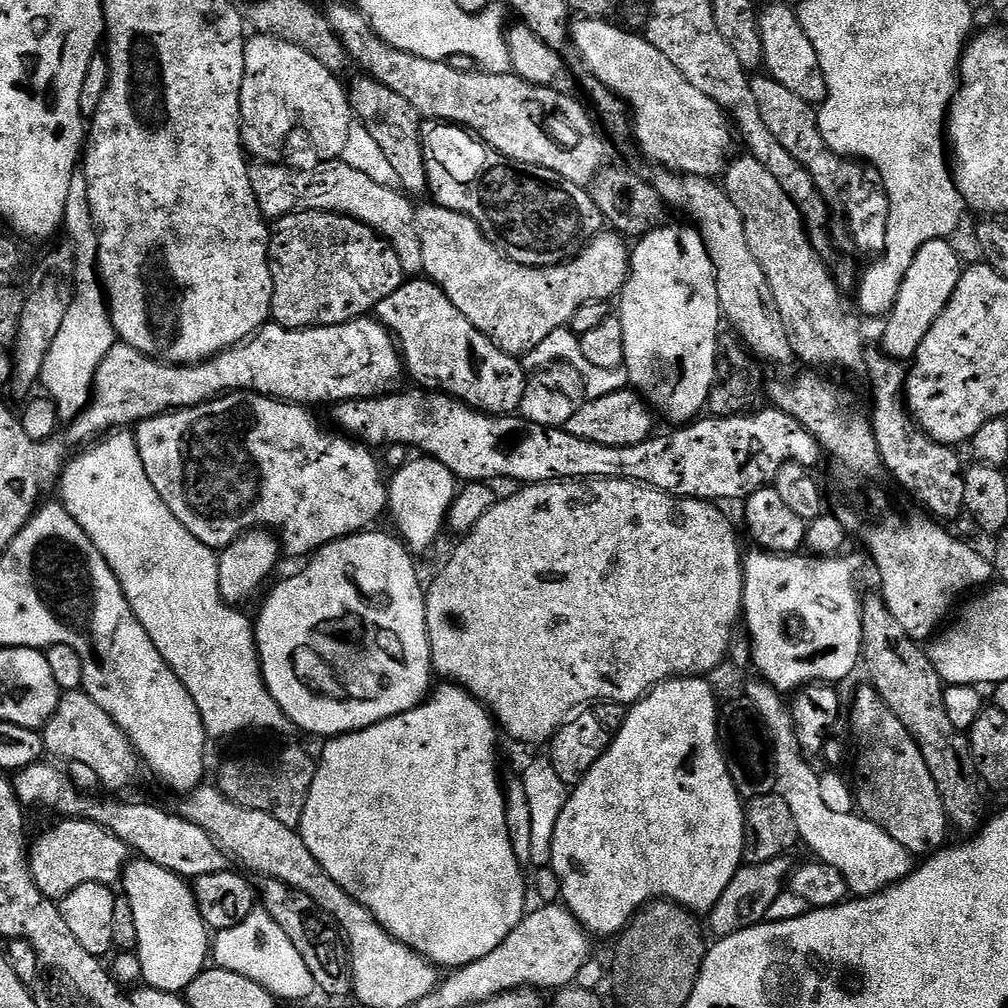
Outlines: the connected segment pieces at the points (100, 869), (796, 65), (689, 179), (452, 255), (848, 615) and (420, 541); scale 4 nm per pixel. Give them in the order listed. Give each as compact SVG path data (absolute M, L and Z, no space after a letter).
M64 818L48 828L30 844L32 877L47 900L63 900L70 890L86 886L86 882L115 885L123 877L124 865L130 859L128 848L114 834L89 820Z
M772 4L765 12L759 13L760 37L762 38L763 67L767 75L773 76L786 90L790 90L802 102L819 106L828 99L826 78L822 74L822 66L818 62L818 54L806 38L806 30L802 30L797 9L788 4Z
M667 170L657 173L656 177L651 177L650 183L656 187L665 205L672 207L673 204L674 207L681 208L693 220L689 221L700 233L706 254L710 254L720 310L723 319L732 323L731 331L744 341L753 357L765 365L793 363L794 353L786 322L782 322L782 314L778 314L774 290L770 290L770 282L766 282L766 274L762 266L758 266L758 258L750 254L750 242L746 242L741 215L723 187L707 176L688 176Z
M428 202L425 208L417 207L414 223L420 239L423 275L437 284L446 298L450 298L450 302L454 302L454 306L458 306L458 310L462 310L462 314L466 314L466 318L474 322L477 330L486 334L486 338L493 340L502 351L517 358L534 350L551 331L571 325L579 308L584 308L595 300L608 300L612 295L613 299L623 292L628 280L629 245L624 245L627 243L611 230L604 230L600 235L593 236L579 252L562 264L556 264L553 268L531 268L507 260L493 244L488 243L488 239L469 216L441 208L435 202Z
M763 550L753 551L753 556L750 554L744 556L744 610L742 613L743 623L746 625L748 623L748 632L747 635L750 637L750 643L752 646L752 659L751 663L756 664L756 668L759 675L763 678L765 682L772 685L781 692L781 694L792 694L795 693L796 689L804 687L805 684L819 684L821 682L839 682L841 680L847 680L853 675L852 671L861 663L861 644L863 642L862 638L862 622L860 621L860 607L861 607L861 593L856 593L856 568L848 560L840 560L844 558L821 558L811 554L793 554L790 556L777 556L771 552L765 552Z
M418 456L409 459L388 482L388 512L413 555L426 553L436 542L446 524L449 506L458 491L453 472L432 457Z

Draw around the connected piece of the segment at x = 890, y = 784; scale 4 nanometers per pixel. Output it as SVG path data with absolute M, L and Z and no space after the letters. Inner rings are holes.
M857 687L850 711L852 736L856 739L854 795L859 815L886 830L913 857L927 858L939 852L945 847L950 825L922 750L873 687Z

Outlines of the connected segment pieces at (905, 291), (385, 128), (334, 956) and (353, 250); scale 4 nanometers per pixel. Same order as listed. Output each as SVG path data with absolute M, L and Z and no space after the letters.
M934 239L924 243L900 282L895 305L885 319L886 324L880 341L884 353L895 360L908 362L915 357L918 346L929 333L930 326L949 304L957 288L964 264L960 262L957 252L950 243L952 242L947 239Z
M357 75L357 80L347 85L348 104L352 107L352 115L378 142L382 155L390 161L390 167L396 175L399 191L409 197L429 195L428 175L424 165L424 142L422 139L422 117L402 98L402 94L394 94L382 82L372 79L371 75Z
M263 877L258 884L258 904L294 942L294 950L302 954L310 975L314 977L317 989L328 996L352 996L352 969L348 966L344 937L340 935L340 928L310 898L310 894L302 894L302 890L294 890L294 886L286 886L286 882L278 882L278 878Z
M295 212L275 221L271 225L268 237L268 265L274 284L271 319L284 328L328 328L332 324L345 324L347 320L363 317L376 309L378 302L382 302L382 298L390 298L390 294L394 294L394 290L401 288L406 279L402 262L398 262L398 254L394 254L394 250L377 232L370 230L370 226L366 226L354 218L339 216L337 212Z

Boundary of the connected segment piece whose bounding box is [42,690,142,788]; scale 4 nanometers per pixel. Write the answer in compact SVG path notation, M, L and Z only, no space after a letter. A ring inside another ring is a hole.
M82 690L61 695L54 714L42 729L42 735L44 751L49 757L57 756L52 757L57 761L73 760L89 768L108 788L124 788L135 782L140 768L142 772L142 761L127 734L110 718L110 714L106 714L106 710L102 710L102 706L98 706L98 702L94 702L94 698Z

